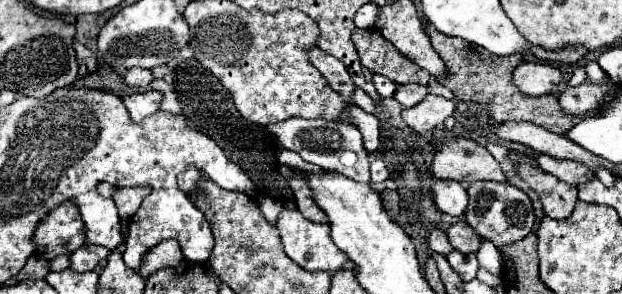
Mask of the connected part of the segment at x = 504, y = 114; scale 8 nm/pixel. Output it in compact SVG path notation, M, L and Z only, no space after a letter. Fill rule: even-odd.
M422 16L422 22L424 22L424 30L426 30L426 34L428 34L430 42L432 42L432 48L436 50L436 54L446 64L446 76L444 76L444 80L440 80L440 84L450 88L458 100L484 106L496 122L526 120L526 122L534 122L534 124L538 124L538 126L542 126L546 130L550 130L550 132L566 134L580 120L596 116L596 114L602 114L602 110L594 110L594 112L584 114L584 116L572 116L572 114L566 114L560 108L560 102L558 102L558 98L554 94L546 94L546 96L538 96L538 98L522 94L512 82L514 68L524 60L522 54L494 56L488 50L482 50L478 46L470 46L470 42L466 42L462 38L444 36L424 16Z

